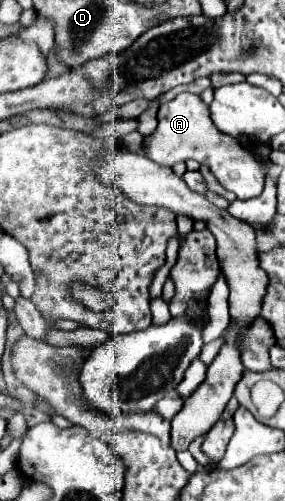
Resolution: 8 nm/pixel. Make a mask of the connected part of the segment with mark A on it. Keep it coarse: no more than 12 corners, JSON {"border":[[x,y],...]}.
{"border":[[198,94],[158,110],[150,160],[198,160],[240,200],[262,192],[264,168],[222,134]]}

